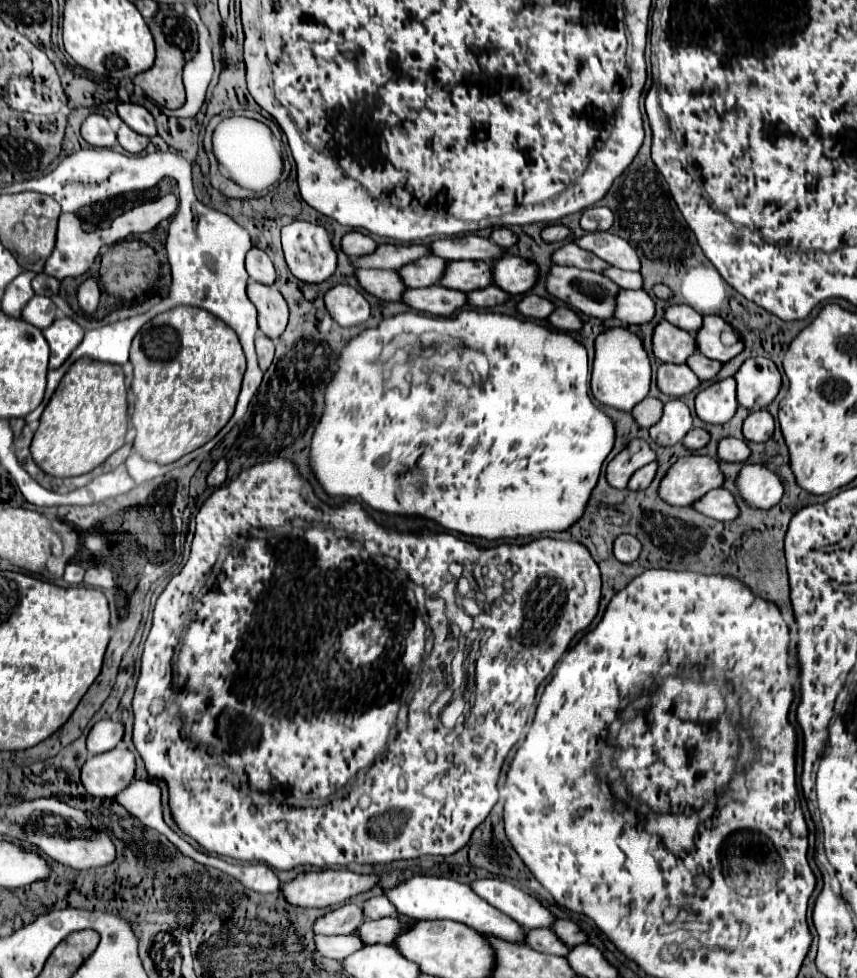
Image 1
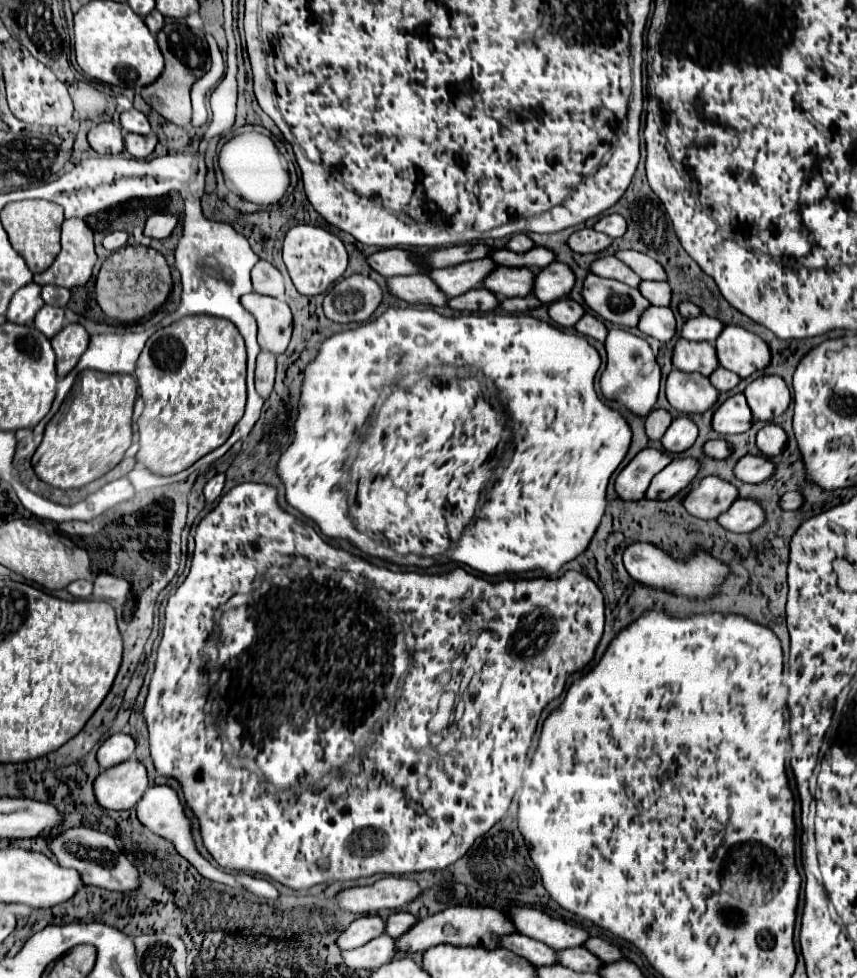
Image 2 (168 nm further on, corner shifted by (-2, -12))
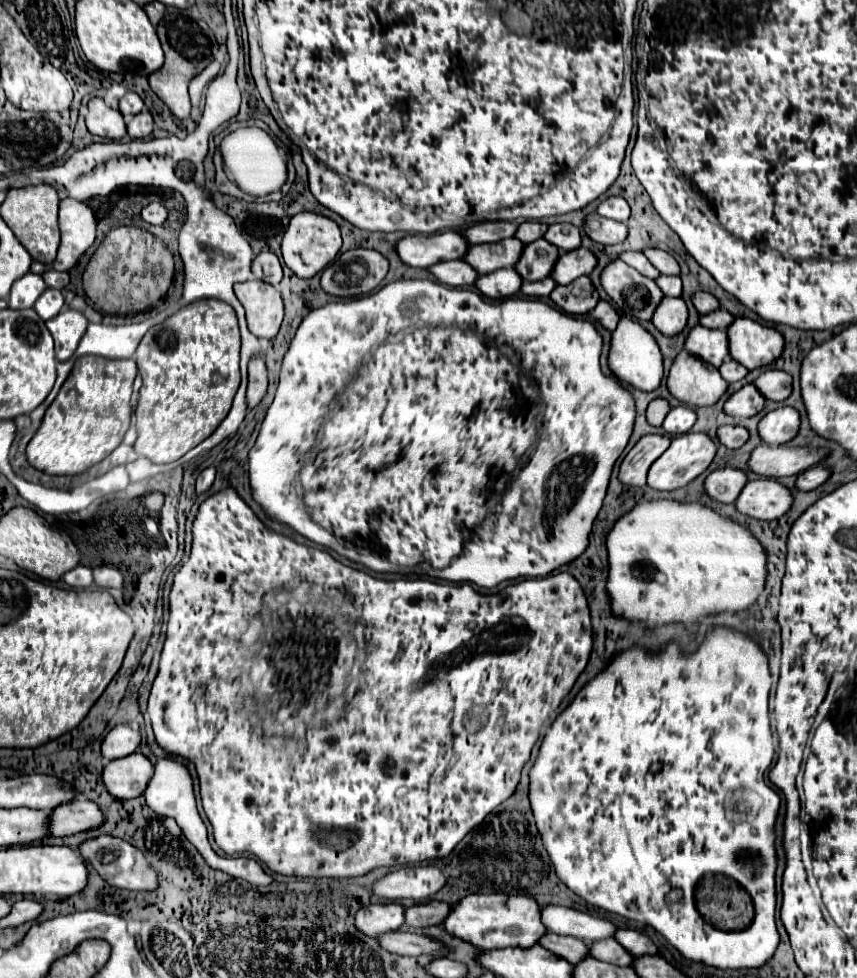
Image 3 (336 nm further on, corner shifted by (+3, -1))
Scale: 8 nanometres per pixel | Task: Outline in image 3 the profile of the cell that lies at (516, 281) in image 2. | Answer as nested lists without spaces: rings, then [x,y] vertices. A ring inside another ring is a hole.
[[[541,238],[541,240],[535,240],[525,246],[515,270],[519,270],[519,274],[527,282],[537,282],[551,274],[557,258],[559,258],[557,246],[553,246],[551,242],[545,242]]]

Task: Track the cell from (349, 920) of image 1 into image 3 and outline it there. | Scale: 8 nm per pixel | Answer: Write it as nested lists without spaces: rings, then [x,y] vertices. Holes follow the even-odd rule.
[[[397,902],[371,904],[357,912],[355,926],[367,936],[381,936],[385,932],[399,930],[405,924],[405,906]]]

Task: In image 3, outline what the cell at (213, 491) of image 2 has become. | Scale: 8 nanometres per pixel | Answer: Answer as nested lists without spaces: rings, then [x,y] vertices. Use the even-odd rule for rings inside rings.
[[[209,466],[209,468],[205,468],[205,470],[199,474],[197,484],[195,484],[195,492],[197,492],[197,494],[205,492],[205,490],[213,484],[213,480],[215,480],[215,468]]]

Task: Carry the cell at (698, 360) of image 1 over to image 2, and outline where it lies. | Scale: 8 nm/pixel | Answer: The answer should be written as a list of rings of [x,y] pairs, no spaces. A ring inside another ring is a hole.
[[[722,367],[714,369],[714,373],[710,375],[710,383],[712,383],[718,391],[728,391],[728,389],[736,387],[738,381],[740,381],[738,375],[734,375],[734,373],[730,373],[728,369],[722,369]]]

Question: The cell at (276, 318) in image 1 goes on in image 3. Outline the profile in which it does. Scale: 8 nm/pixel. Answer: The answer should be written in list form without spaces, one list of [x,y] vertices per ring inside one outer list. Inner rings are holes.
[[[261,280],[241,282],[235,286],[235,296],[247,312],[249,332],[263,340],[273,340],[283,320],[281,294]]]

